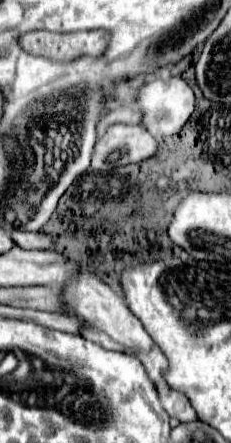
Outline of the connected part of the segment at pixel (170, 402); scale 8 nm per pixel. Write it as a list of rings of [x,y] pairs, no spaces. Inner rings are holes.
[[[77,269],[77,273],[61,285],[59,301],[61,301],[61,309],[63,309],[65,315],[73,315],[73,317],[77,317],[81,321],[81,329],[79,329],[79,335],[81,337],[85,337],[85,339],[89,339],[89,341],[93,341],[93,343],[97,343],[97,345],[101,345],[105,349],[111,349],[111,351],[121,351],[121,353],[127,353],[127,355],[137,355],[137,359],[145,367],[147,377],[157,387],[157,393],[159,393],[159,399],[161,399],[163,409],[167,409],[167,413],[171,417],[177,417],[183,423],[197,419],[197,415],[191,409],[187,397],[181,395],[179,391],[171,389],[163,381],[163,375],[161,373],[167,367],[167,359],[163,357],[161,349],[147,335],[147,331],[143,329],[141,321],[127,309],[123,297],[119,293],[115,293],[107,283],[103,283],[97,273]]]

